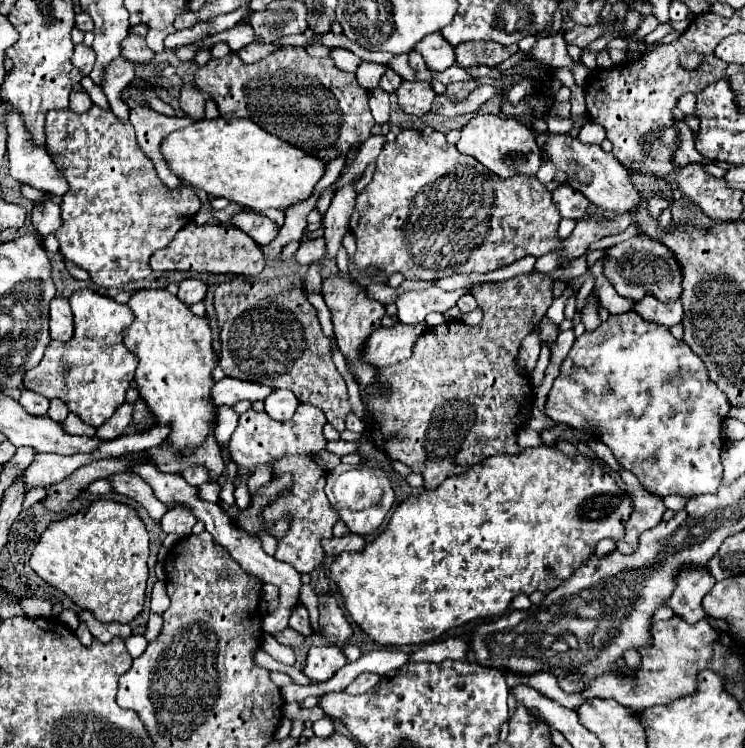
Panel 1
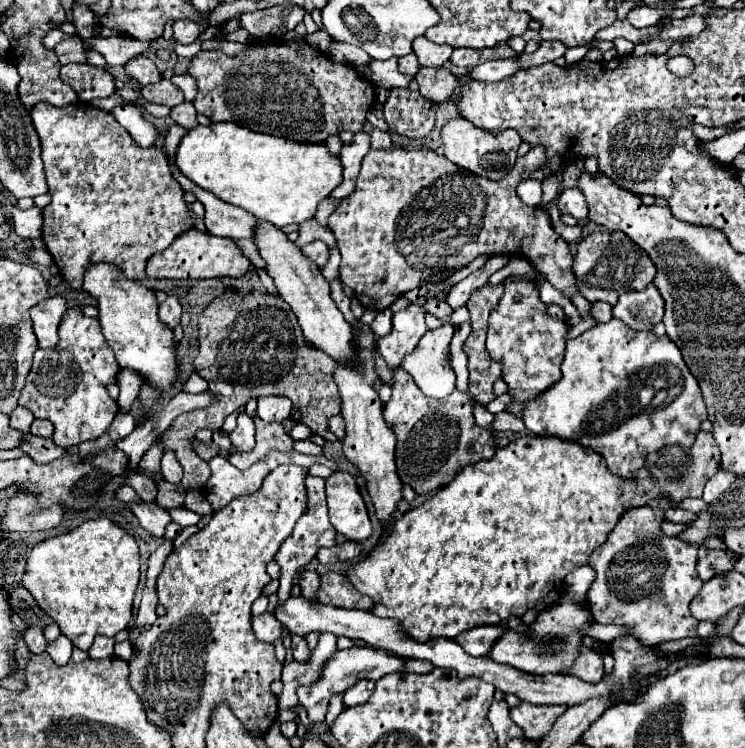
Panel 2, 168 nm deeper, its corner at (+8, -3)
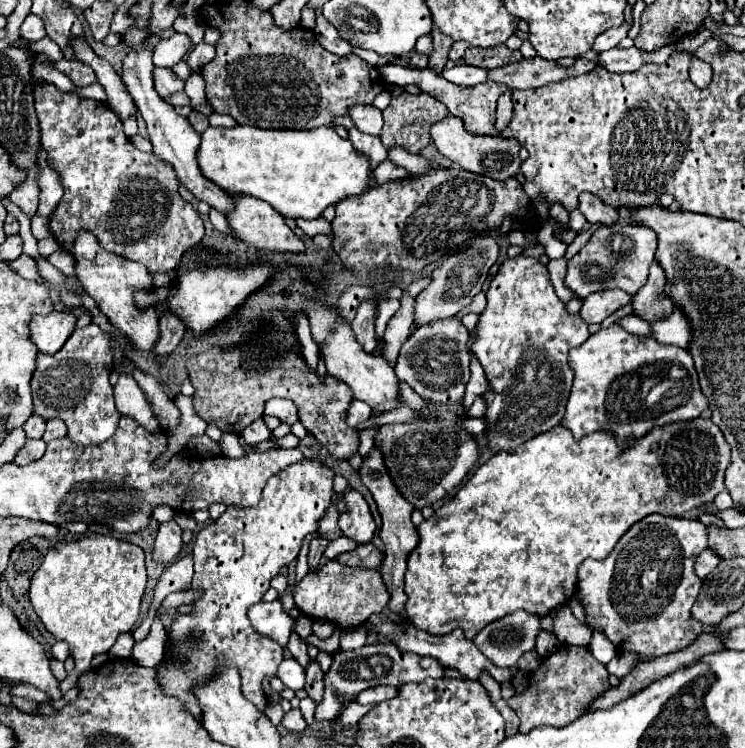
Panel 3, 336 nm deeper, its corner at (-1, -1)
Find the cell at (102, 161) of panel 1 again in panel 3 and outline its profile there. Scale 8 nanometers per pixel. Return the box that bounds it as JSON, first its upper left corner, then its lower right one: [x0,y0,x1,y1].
[35,83,203,275]

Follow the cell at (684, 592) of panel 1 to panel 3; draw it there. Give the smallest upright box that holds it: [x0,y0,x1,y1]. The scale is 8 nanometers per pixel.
[577,513,707,661]

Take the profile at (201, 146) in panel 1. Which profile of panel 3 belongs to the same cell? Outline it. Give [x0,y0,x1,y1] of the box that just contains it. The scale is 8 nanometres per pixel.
[197,125,371,219]

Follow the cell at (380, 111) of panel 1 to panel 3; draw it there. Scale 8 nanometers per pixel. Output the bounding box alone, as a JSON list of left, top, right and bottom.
[349,129,387,169]

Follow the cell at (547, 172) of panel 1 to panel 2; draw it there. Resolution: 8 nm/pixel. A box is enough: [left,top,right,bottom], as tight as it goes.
[518,179,542,207]

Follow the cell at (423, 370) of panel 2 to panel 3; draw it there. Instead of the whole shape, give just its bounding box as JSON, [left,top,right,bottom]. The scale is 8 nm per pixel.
[395,317,469,403]

